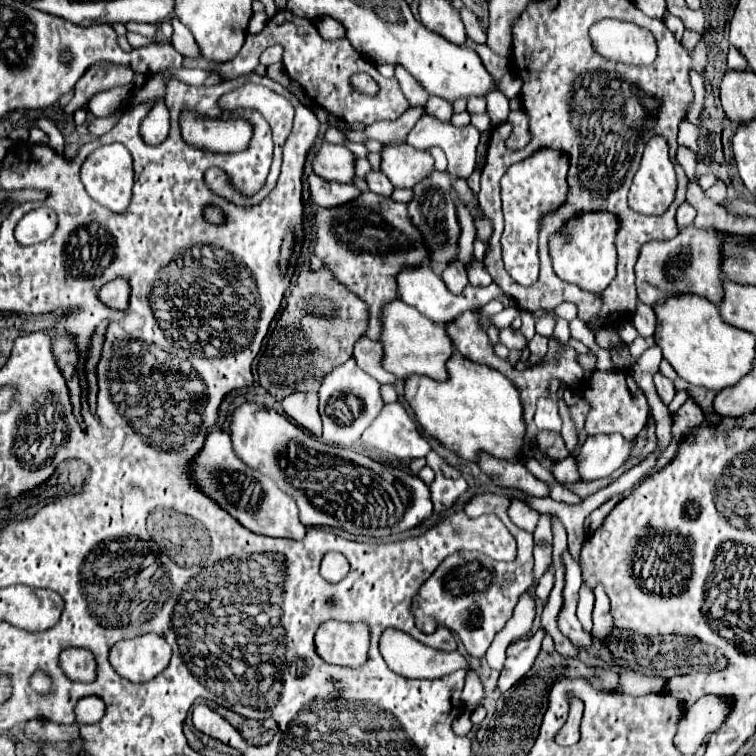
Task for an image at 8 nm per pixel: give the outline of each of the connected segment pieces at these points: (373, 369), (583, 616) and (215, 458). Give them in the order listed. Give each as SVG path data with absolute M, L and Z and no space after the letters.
M367 337L359 339L359 343L355 343L355 353L353 359L359 363L359 367L363 367L363 371L367 371L371 377L375 377L379 383L395 383L395 375L387 373L381 365L383 359L383 345L379 341L371 341Z
M582 584L579 591L579 600L577 605L576 615L582 624L583 629L591 633L593 622L592 622L592 611L594 605L594 594L593 591L586 585Z
M211 429L203 453L195 457L191 465L191 473L203 491L211 493L213 499L231 513L243 527L253 533L269 535L269 537L285 537L285 539L303 539L307 529L299 521L299 511L295 499L285 495L269 477L247 467L231 447L231 435L221 429Z

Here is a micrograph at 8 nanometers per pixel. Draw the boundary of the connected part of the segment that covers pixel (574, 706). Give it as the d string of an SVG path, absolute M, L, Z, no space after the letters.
M571 699L571 711L569 711L569 719L563 725L563 729L559 731L559 735L555 737L555 741L559 745L573 745L579 741L579 725L581 725L581 713L583 713L583 703L579 703L579 699Z

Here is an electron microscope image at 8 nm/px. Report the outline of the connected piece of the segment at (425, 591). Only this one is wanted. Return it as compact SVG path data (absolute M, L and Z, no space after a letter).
M477 495L465 505L465 513L471 519L485 513L495 513L515 537L517 557L509 563L503 563L503 561L493 561L491 557L483 553L475 553L475 551L459 551L455 555L449 555L435 569L435 573L421 585L417 597L413 598L411 607L419 630L432 634L437 625L445 625L447 629L459 635L467 653L477 659L485 655L493 637L511 619L519 595L533 587L533 555L531 555L533 539L531 539L531 533L515 527L509 521L507 507L509 507L507 497Z

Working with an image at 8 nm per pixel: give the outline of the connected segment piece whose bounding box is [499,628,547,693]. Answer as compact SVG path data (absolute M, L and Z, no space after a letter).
M541 628L533 637L519 639L519 641L515 641L515 643L511 643L507 647L505 669L501 671L501 677L499 677L499 689L501 689L501 693L505 693L515 683L519 683L521 677L533 667L537 655L541 651L543 637L546 634L545 629Z

